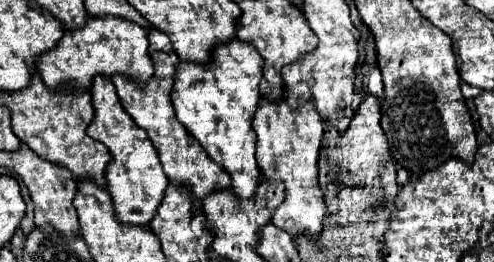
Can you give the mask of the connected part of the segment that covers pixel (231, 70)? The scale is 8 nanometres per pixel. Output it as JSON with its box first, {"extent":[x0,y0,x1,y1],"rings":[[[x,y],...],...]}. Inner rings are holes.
{"extent":[172,36,262,198],"rings":[[[234,36],[234,42],[218,46],[216,54],[212,54],[212,66],[196,66],[196,62],[178,62],[178,70],[174,76],[174,86],[172,86],[172,104],[176,110],[178,120],[186,126],[186,130],[202,144],[202,148],[208,152],[208,156],[224,166],[224,170],[232,178],[232,190],[240,198],[252,198],[256,192],[256,184],[260,178],[260,168],[256,164],[254,152],[256,152],[256,134],[252,130],[252,118],[258,108],[260,100],[260,90],[258,84],[262,80],[262,58],[256,52],[256,48],[248,46],[248,42],[240,42]]]}

